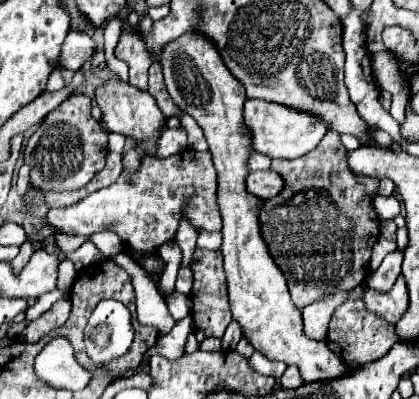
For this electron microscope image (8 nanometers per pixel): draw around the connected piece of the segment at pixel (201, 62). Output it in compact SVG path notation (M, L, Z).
M188 31L182 37L164 45L160 55L160 65L164 71L164 83L172 101L188 115L196 119L202 127L206 143L210 147L212 163L218 173L218 207L224 221L222 227L222 255L224 273L228 281L228 297L232 317L240 323L242 335L254 345L254 349L266 353L270 359L284 361L286 365L296 365L304 383L340 377L348 367L336 353L328 349L326 343L314 341L302 331L302 313L294 307L286 277L274 265L268 245L260 229L260 207L262 199L246 191L248 159L254 153L252 133L244 123L242 111L246 101L244 87L234 79L234 75L224 65L218 47L202 33Z

